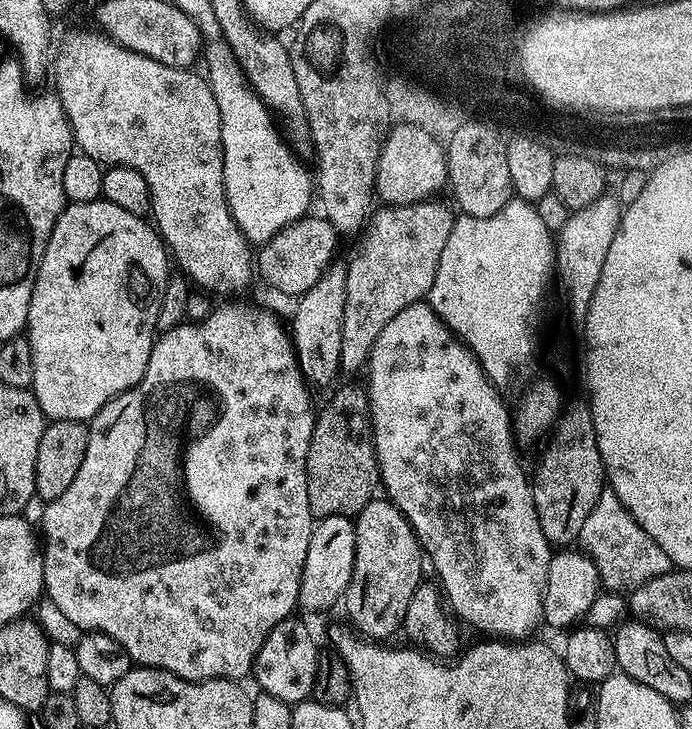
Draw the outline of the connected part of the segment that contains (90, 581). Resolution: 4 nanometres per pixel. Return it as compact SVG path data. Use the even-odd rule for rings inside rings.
M213 307L208 317L200 323L183 322L168 332L161 333L155 344L150 350L150 362L146 362L146 374L130 390L118 394L98 414L92 417L88 424L88 441L86 442L86 458L82 458L82 467L74 477L74 482L70 482L70 487L53 500L47 501L44 506L44 518L42 529L42 551L44 554L44 591L47 599L62 610L66 617L74 622L74 626L83 629L84 632L101 632L102 634L114 638L122 650L137 665L146 668L160 668L164 672L174 674L183 680L234 680L243 681L243 676L253 671L258 658L258 650L262 650L262 642L278 626L278 622L289 619L293 615L292 611L297 611L300 603L300 587L302 586L302 570L306 566L306 550L310 550L310 534L314 527L314 517L310 510L310 498L306 494L306 454L310 446L312 437L312 427L316 425L314 408L312 412L312 396L310 386L300 373L300 364L296 360L296 350L292 346L291 335L271 316L268 312L259 312L256 308L242 310L240 308L220 308Z

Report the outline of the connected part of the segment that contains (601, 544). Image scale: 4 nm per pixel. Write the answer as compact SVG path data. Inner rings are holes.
M611 490L604 491L598 502L594 502L594 510L586 514L578 544L591 557L600 574L601 585L610 592L631 593L633 588L650 582L650 578L658 578L674 568L666 550L662 550L662 546L638 526L630 510L626 510Z

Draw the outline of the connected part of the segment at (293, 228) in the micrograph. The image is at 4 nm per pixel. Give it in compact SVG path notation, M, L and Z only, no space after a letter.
M309 214L288 224L274 238L259 245L258 276L284 296L299 298L318 282L330 265L337 259L336 238L338 231L320 214Z

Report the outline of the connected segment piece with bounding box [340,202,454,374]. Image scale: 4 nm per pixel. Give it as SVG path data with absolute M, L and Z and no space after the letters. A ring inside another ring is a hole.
M421 202L384 206L373 211L370 223L363 233L364 246L353 258L347 261L346 267L346 314L342 314L342 354L340 355L340 372L356 372L365 367L374 350L374 342L378 342L378 334L382 334L382 326L398 314L398 310L406 310L406 306L419 304L431 293L434 286L434 274L438 274L438 258L442 258L442 250L446 247L446 238L450 238L450 230L454 219L451 207L437 202Z

